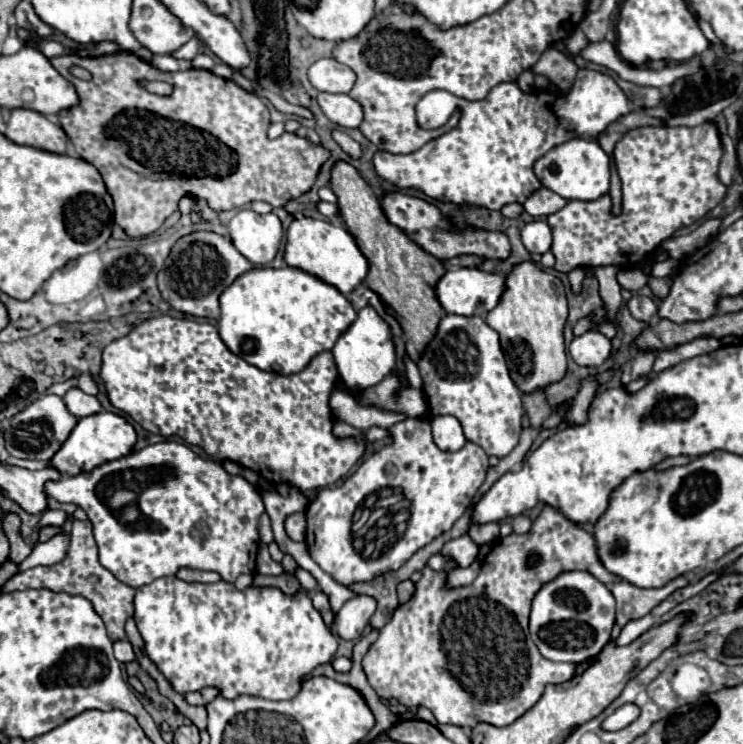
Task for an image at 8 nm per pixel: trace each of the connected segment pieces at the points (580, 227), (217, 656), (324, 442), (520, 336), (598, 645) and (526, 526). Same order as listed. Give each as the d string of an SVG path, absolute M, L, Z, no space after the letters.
M711 121L691 129L641 127L629 131L615 145L615 163L623 197L621 215L611 215L609 195L589 203L567 201L563 209L551 213L547 223L553 235L551 252L557 259L554 269L563 273L577 267L603 265L635 269L645 263L677 229L699 221L725 199L727 187L717 175L721 155L719 131Z
M161 577L161 579L137 589L137 595L135 595L135 622L143 641L145 641L147 655L161 669L161 673L171 681L173 689L183 693L183 695L189 693L189 691L197 691L197 689L203 689L207 685L213 685L213 687L221 689L221 695L227 697L227 699L235 699L237 695L255 695L255 697L273 699L273 701L291 699L291 697L295 697L297 689L301 689L301 677L311 673L317 665L329 663L333 659L335 651L337 651L337 639L333 637L329 627L323 623L323 617L313 607L313 601L303 591L297 591L295 595L283 595L279 589L269 589L269 587L247 587L245 591L237 591L235 585L225 583L225 581L205 585L205 583L185 583L185 581L177 579L177 577Z
M159 315L159 317L151 317L143 323L139 323L137 327L133 327L133 331L113 343L109 343L103 349L103 367L101 367L101 379L105 383L107 389L107 397L111 401L113 407L117 407L123 413L129 413L129 417L133 417L143 429L155 433L155 435L163 435L163 437L171 437L177 435L181 439L185 439L191 445L199 445L205 449L207 455L211 455L213 459L231 459L243 467L249 467L253 471L257 471L259 475L263 475L269 483L279 485L279 483L289 483L299 487L301 491L309 491L309 489L317 489L317 487L325 487L325 485L333 485L335 481L339 481L355 463L357 459L363 455L365 451L365 441L355 441L355 439L335 439L331 433L333 427L333 413L329 409L329 393L337 383L337 367L333 361L333 355L329 351L319 353L317 357L313 357L313 361L299 373L293 375L281 375L281 373L271 373L271 371L261 371L253 365L249 365L247 361L243 361L241 357L233 355L227 345L221 341L217 329L211 323L197 323L191 319L175 319L169 315Z
M533 261L517 263L505 275L505 289L495 309L485 317L485 323L499 333L501 347L507 359L511 379L521 393L547 387L559 381L567 369L563 347L563 325L567 319L567 297L559 277L547 273Z
M565 571L537 591L531 605L529 631L545 659L581 663L595 657L611 641L613 623L613 593L587 571Z
M517 515L513 521L511 521L511 527L515 533L527 533L531 529L531 519L527 515Z

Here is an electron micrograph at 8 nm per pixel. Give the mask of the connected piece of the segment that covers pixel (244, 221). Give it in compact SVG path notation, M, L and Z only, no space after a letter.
M251 209L239 211L229 223L233 245L255 265L269 265L283 241L283 227L277 215L259 215Z

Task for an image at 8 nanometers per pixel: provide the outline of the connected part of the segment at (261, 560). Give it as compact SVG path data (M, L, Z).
M260 543L257 552L257 566L256 571L262 575L281 575L284 570L281 563L273 561L267 547L267 544Z

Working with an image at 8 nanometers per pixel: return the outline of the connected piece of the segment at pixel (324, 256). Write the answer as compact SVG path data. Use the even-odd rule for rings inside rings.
M293 219L293 223L287 229L287 241L285 241L285 261L291 267L297 267L309 275L319 277L321 281L337 287L343 295L351 293L367 275L367 259L359 251L355 239L341 223L321 221L321 219Z

